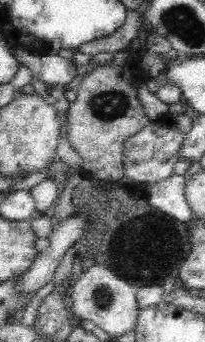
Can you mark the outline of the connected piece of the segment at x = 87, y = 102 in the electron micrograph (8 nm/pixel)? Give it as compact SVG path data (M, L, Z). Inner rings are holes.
M131 54L127 64L122 60L120 66L112 63L95 64L75 89L77 98L70 103L68 110L67 137L73 149L81 156L80 168L88 178L111 181L121 179L121 144L151 123L139 99L142 84L151 79L143 68L141 58L141 54Z

